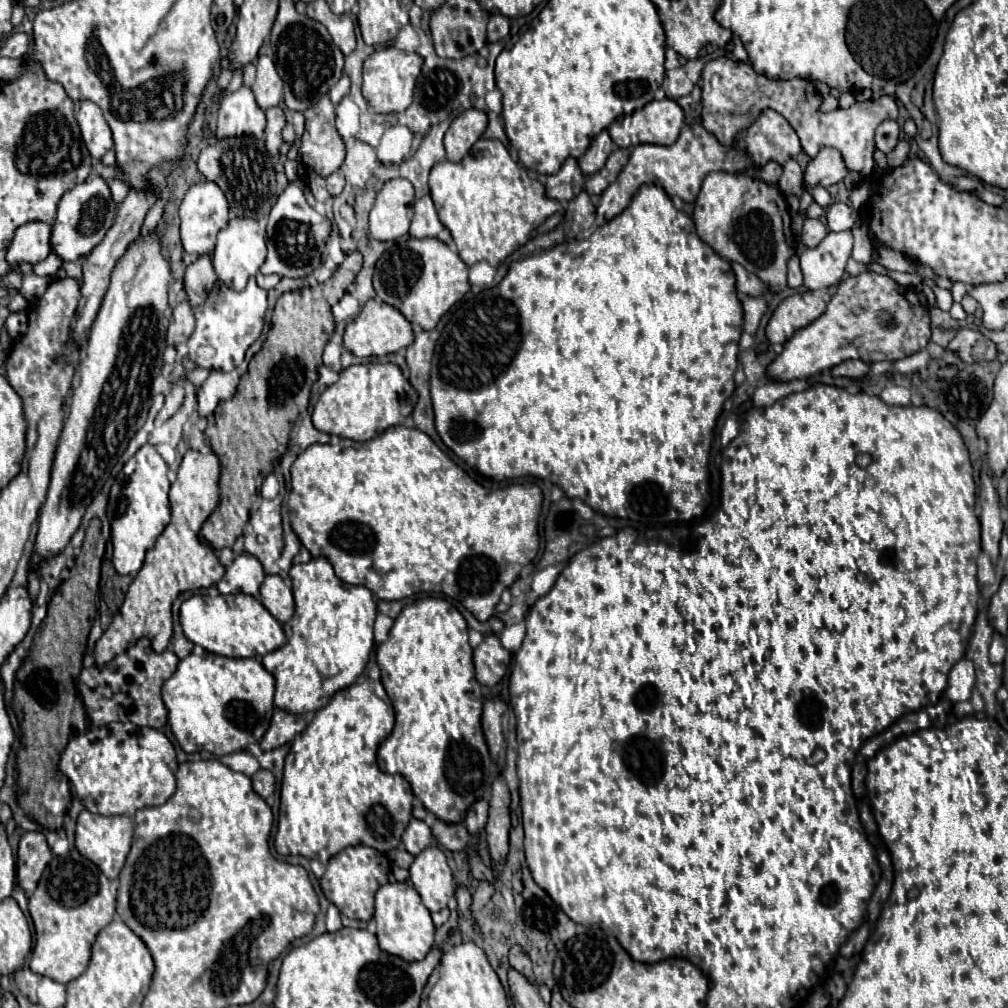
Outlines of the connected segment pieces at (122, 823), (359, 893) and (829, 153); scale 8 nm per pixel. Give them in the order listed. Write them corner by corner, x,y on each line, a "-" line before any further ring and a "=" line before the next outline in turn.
82,811
78,815
78,825
76,825
76,849
80,851
80,855
84,855
86,859
90,859
92,863
96,863
100,867
100,871
108,877
108,879
118,879
120,869
124,867
126,855
130,851
130,843
132,843
132,835
134,835
134,821
130,817
122,817
122,815
114,815
114,817
104,817
104,815
94,815
90,811
=
366,845
346,847
340,853
332,855
326,873
320,879
320,887
326,899
334,903
342,915
350,919
370,921
374,915
374,893
378,887
388,883
388,873
390,873
390,861
384,853
=
824,147
816,159
812,159
804,171
804,185
830,187
844,181
848,175
846,161
842,153
834,147

